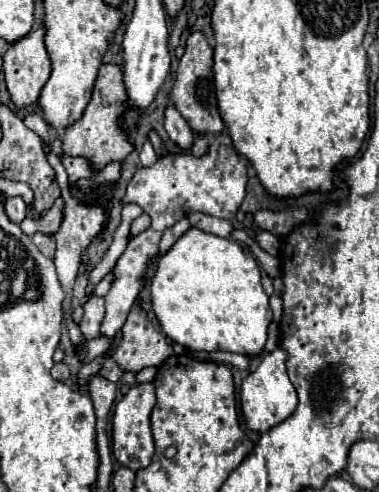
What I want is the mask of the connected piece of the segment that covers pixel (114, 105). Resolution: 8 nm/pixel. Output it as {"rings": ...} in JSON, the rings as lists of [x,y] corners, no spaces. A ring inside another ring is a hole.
{"rings":[[[102,64],[92,100],[88,102],[80,120],[66,128],[62,138],[62,154],[64,156],[80,156],[86,158],[92,170],[102,170],[110,162],[124,162],[124,158],[134,150],[134,142],[130,140],[130,132],[124,132],[120,120],[128,110],[128,94],[124,88],[124,72],[116,64]]]}

